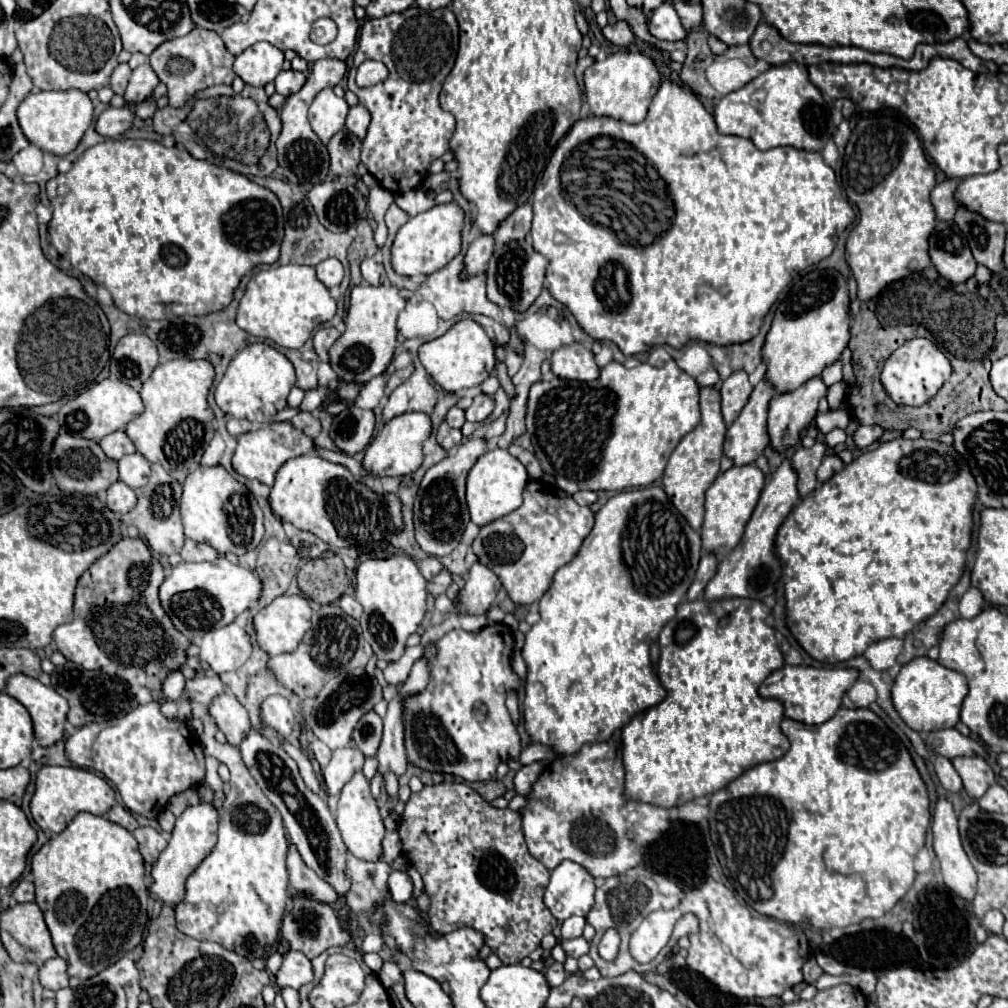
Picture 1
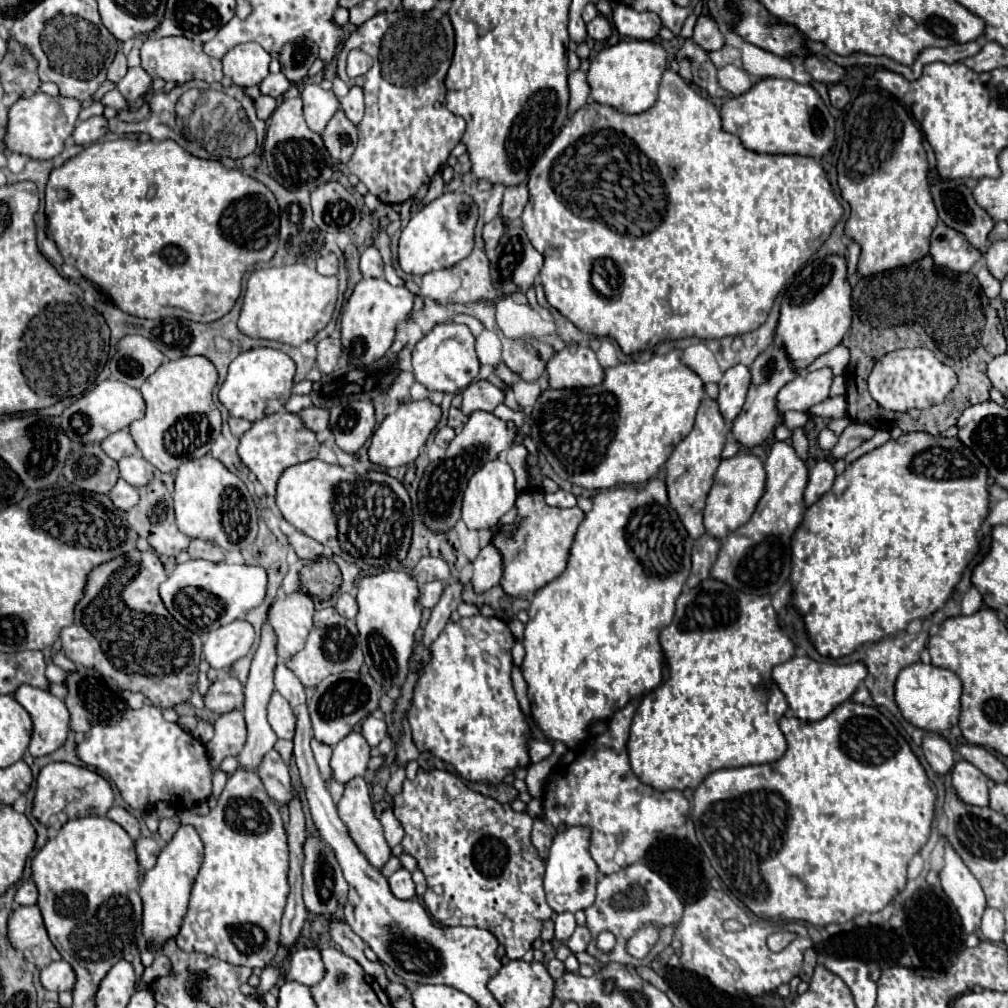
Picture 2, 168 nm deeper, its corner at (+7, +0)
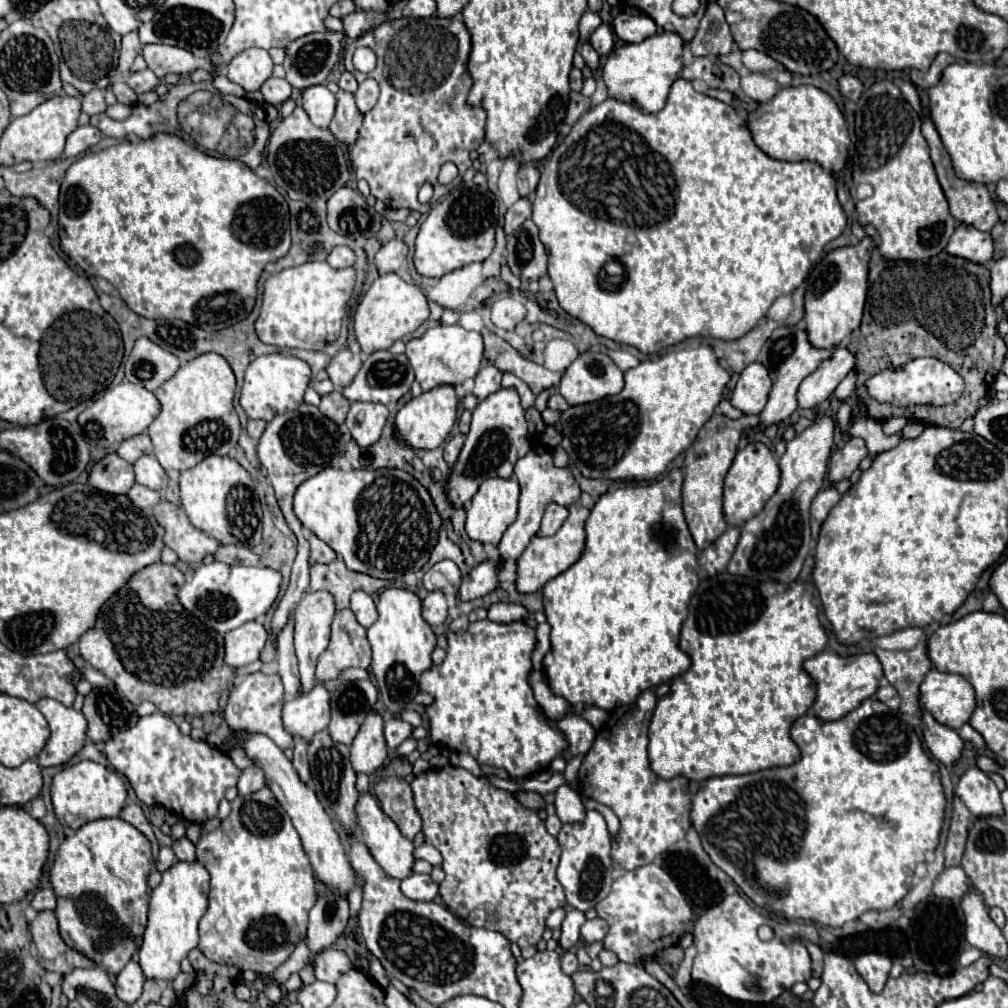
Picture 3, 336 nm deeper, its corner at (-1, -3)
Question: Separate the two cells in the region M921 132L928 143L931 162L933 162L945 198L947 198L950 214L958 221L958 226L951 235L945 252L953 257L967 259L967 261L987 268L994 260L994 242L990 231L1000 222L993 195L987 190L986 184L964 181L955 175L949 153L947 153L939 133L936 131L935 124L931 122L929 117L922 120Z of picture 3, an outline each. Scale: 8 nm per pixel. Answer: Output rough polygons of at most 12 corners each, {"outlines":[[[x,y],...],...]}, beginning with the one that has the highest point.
{"outlines":[[[929,117],[928,143],[951,216],[990,233],[1000,222],[986,184],[955,175],[949,153]],[[958,224],[945,252],[987,268],[991,232]]]}

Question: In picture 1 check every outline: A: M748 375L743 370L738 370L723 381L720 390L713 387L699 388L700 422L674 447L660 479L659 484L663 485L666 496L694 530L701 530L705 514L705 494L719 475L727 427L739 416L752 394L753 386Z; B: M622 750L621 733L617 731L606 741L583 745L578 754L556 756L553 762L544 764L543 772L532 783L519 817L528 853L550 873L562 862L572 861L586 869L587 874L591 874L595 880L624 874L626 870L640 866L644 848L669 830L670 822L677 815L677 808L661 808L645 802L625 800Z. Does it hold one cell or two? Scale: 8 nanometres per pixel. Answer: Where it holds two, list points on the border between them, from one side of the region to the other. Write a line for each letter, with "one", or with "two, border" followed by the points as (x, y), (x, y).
A: two, border (719, 390), (720, 413), (726, 427)
B: one

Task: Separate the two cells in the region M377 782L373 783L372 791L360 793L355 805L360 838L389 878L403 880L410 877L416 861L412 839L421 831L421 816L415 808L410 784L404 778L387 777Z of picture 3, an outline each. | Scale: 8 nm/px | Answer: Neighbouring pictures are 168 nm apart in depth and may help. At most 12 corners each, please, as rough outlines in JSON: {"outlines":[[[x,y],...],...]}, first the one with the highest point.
{"outlines":[[[377,779],[372,791],[403,837],[422,828],[410,784]],[[373,791],[355,805],[360,838],[389,878],[412,874],[414,844]]]}

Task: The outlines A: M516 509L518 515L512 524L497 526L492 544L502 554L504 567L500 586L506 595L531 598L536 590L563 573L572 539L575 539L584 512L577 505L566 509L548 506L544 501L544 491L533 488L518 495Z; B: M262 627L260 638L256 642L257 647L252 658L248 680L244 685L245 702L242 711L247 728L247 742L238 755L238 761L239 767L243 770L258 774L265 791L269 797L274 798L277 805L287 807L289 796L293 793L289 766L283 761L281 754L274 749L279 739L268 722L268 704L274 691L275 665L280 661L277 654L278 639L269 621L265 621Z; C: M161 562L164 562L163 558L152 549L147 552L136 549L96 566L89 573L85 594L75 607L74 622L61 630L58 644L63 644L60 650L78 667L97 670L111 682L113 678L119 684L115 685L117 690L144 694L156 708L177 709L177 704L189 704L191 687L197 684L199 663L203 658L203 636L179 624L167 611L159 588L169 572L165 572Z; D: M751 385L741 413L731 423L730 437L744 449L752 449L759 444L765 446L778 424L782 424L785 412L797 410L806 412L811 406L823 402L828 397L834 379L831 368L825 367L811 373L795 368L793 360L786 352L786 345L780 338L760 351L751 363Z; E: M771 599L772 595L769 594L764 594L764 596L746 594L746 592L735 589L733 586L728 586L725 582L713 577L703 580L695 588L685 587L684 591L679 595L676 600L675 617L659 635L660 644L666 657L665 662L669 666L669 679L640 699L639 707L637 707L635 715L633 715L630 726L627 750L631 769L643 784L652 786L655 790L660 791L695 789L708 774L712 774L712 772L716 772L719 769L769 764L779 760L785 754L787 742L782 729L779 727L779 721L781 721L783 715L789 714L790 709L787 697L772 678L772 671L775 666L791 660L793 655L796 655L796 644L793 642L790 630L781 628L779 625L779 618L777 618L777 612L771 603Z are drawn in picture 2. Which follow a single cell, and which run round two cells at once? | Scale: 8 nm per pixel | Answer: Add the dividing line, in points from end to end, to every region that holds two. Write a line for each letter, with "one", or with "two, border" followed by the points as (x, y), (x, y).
A: one
B: two, border (273, 749), (262, 758), (256, 769), (257, 772)
C: one
D: two, border (799, 370), (776, 395), (776, 406), (782, 414)
E: one

